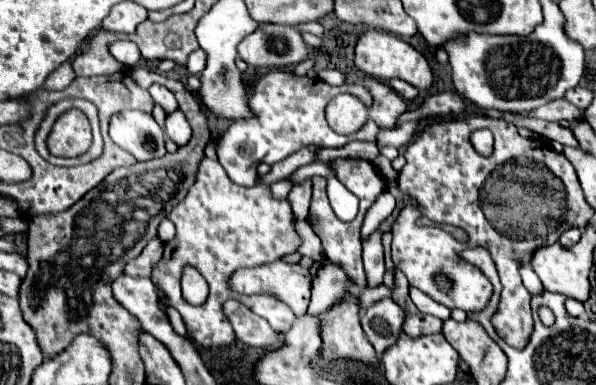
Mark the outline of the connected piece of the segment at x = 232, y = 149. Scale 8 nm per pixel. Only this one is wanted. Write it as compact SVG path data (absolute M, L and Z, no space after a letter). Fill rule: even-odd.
M270 71L254 83L254 93L248 99L248 107L254 113L250 119L234 121L228 131L218 141L218 161L226 169L228 177L236 185L252 187L258 181L258 165L264 161L274 165L288 155L300 151L302 147L316 145L316 147L342 147L350 141L374 141L376 139L376 123L366 121L366 125L352 133L352 135L338 135L326 123L324 109L326 105L338 95L350 93L362 99L366 105L372 103L368 89L360 89L360 85L340 85L332 87L320 79L300 77L290 71ZM318 85L318 87L316 87Z

